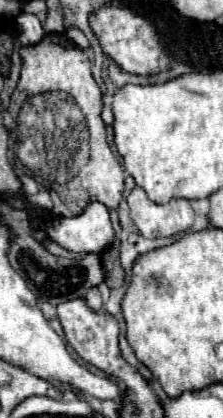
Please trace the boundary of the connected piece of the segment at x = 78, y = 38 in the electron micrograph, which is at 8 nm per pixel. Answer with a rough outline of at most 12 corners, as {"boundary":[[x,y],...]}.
{"boundary":[[67,27],[65,33],[77,47],[87,49],[89,41],[77,27]]}

